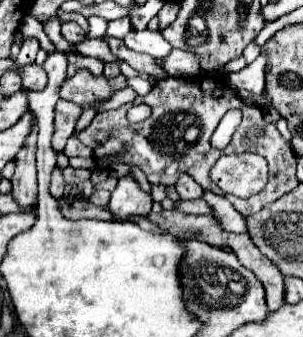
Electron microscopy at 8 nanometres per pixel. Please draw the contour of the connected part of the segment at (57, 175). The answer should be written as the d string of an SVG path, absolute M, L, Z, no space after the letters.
M55 169L53 175L51 175L51 195L53 195L55 199L61 199L61 197L63 197L63 189L65 189L63 173L61 173L61 169Z

